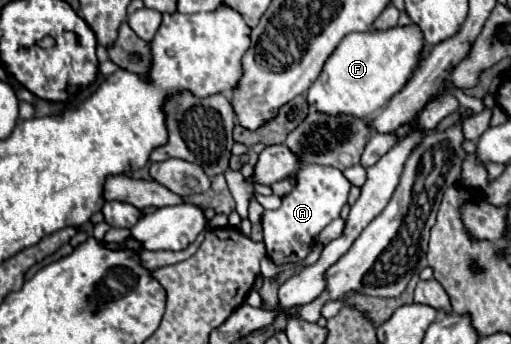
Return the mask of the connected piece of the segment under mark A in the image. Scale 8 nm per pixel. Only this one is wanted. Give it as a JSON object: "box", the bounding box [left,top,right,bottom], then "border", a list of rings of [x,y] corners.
{"box":[262,165,350,265],"border":[[[302,165],[296,171],[296,187],[292,193],[282,197],[280,209],[264,211],[262,215],[268,257],[278,265],[302,261],[310,253],[316,235],[340,215],[340,209],[346,205],[348,191],[350,183],[342,171],[324,165]]]}

